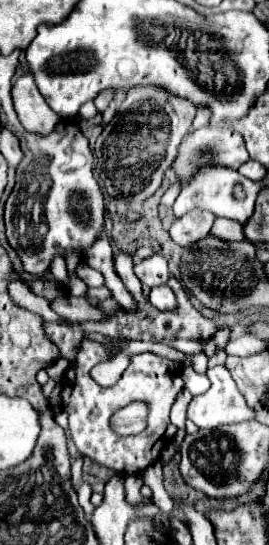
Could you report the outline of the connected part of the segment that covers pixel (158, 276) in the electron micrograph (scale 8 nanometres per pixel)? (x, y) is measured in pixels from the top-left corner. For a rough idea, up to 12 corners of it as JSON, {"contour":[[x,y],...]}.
{"contour":[[160,254],[134,266],[138,280],[148,288],[170,278],[166,258]]}

